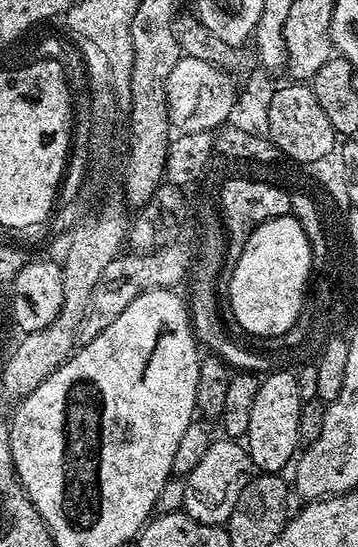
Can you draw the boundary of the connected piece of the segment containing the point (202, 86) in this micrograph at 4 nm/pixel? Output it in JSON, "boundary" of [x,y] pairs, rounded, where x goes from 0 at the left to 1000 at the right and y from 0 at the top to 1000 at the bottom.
{"boundary":[[[503,102],[494,122],[466,146],[466,194],[478,227],[500,243],[589,243],[626,227],[662,176],[648,135],[603,119],[561,115],[561,108]]]}

